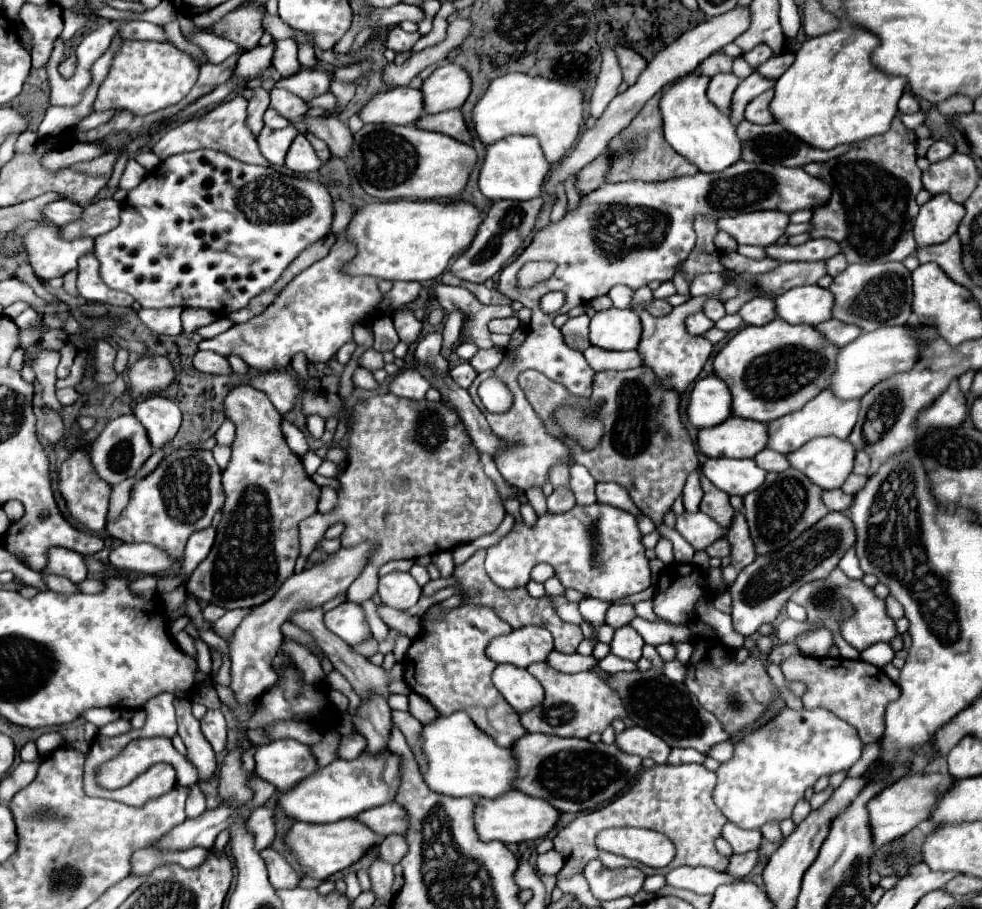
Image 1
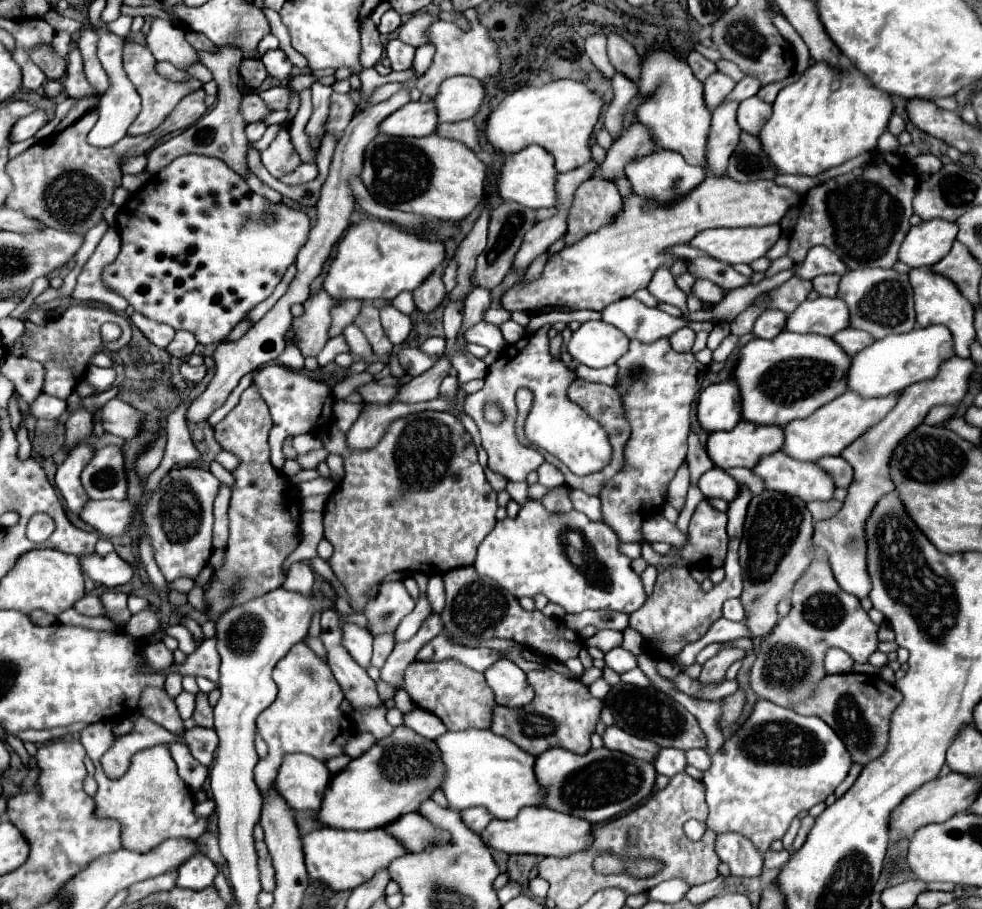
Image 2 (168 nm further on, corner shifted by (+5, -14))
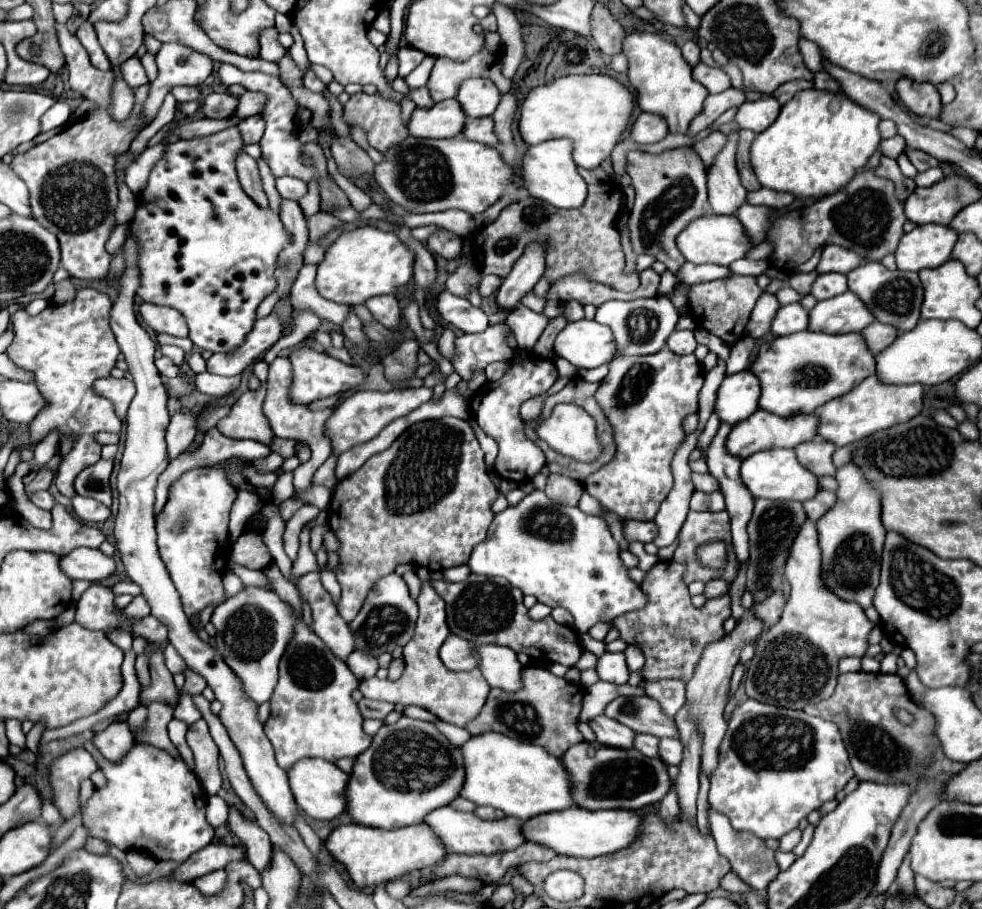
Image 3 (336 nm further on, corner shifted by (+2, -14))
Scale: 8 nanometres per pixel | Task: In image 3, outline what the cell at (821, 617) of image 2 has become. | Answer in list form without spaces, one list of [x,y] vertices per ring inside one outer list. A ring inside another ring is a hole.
[[[808,520],[798,532],[786,564],[786,576],[792,588],[790,600],[784,606],[780,622],[760,634],[756,654],[746,670],[744,686],[748,698],[780,708],[802,710],[808,704],[818,704],[832,696],[840,658],[862,658],[866,654],[870,646],[868,634],[874,624],[856,602],[844,602],[824,586],[820,556],[816,526]]]

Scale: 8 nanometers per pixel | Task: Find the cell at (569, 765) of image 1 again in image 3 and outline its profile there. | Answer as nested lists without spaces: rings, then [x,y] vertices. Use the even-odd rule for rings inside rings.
[[[580,742],[578,746],[572,746],[566,750],[566,754],[560,758],[562,766],[568,770],[570,786],[572,786],[572,798],[574,804],[586,810],[642,810],[644,806],[652,806],[664,798],[668,792],[672,780],[666,772],[666,764],[658,758],[648,758],[634,748],[622,750],[622,748],[608,748],[600,746],[598,742]]]

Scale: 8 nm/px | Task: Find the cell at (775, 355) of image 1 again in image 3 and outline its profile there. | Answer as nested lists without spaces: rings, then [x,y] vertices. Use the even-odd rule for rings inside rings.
[[[796,332],[790,336],[778,336],[758,348],[758,354],[754,362],[750,364],[750,370],[760,380],[760,400],[758,406],[766,412],[772,412],[776,416],[796,416],[796,414],[812,414],[818,406],[826,404],[832,398],[838,398],[846,392],[850,392],[856,384],[860,384],[864,378],[874,374],[874,354],[866,348],[862,336],[858,332],[850,334],[822,334],[822,332]]]

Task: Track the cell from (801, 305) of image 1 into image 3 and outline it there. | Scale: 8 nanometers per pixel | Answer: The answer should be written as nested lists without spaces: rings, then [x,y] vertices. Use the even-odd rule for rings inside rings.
[[[850,290],[830,300],[818,302],[808,312],[810,332],[828,332],[828,334],[848,332],[850,334],[850,332],[860,332],[870,322],[874,322],[872,314],[868,314],[866,306]]]

